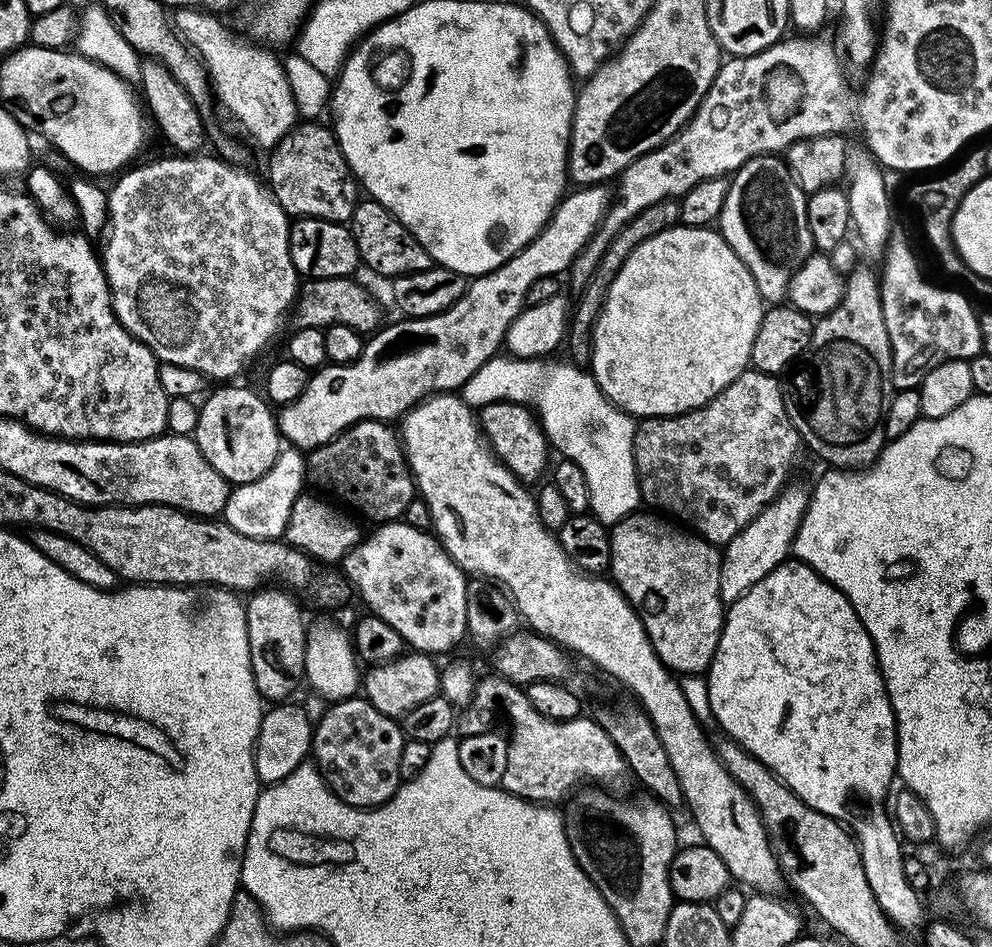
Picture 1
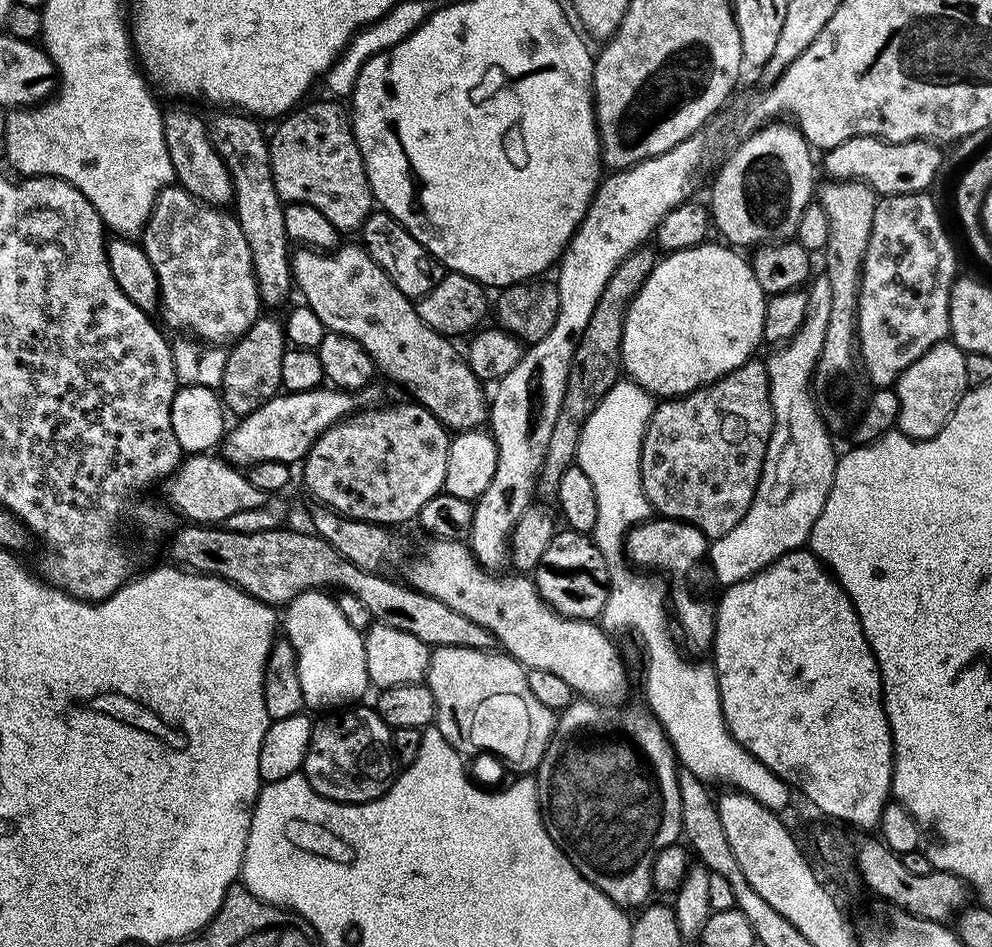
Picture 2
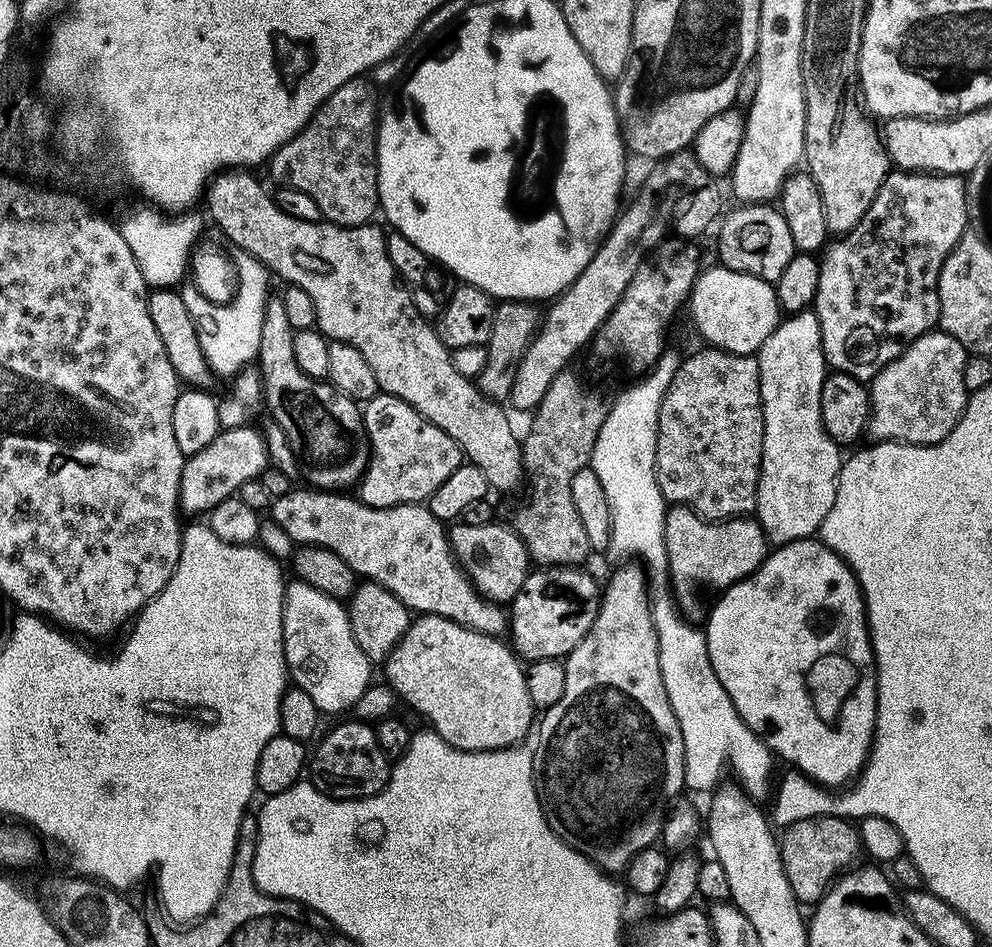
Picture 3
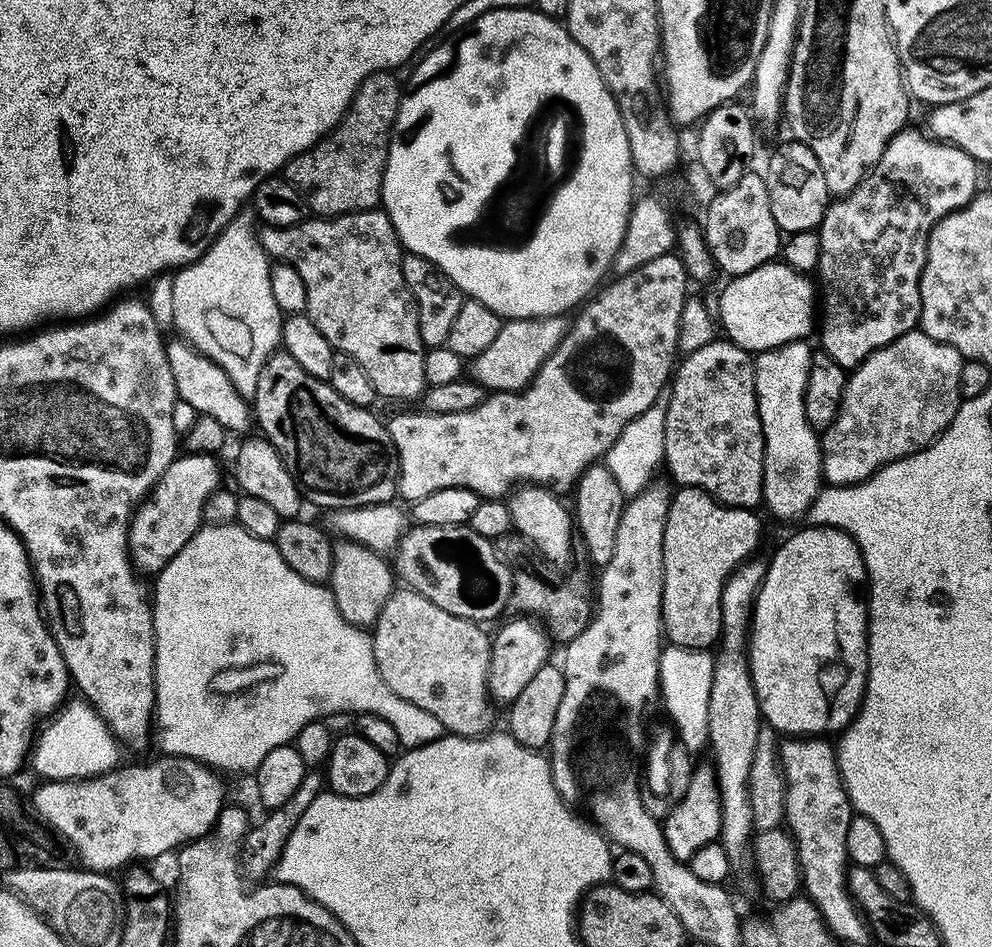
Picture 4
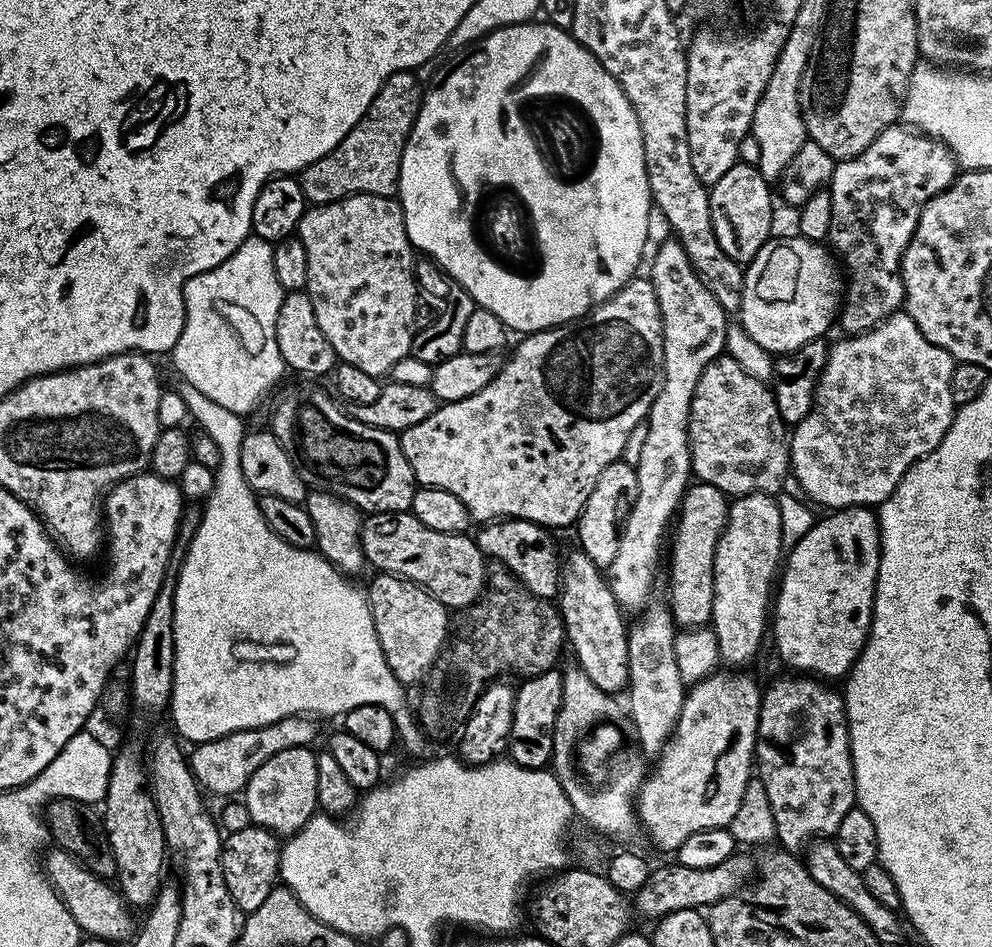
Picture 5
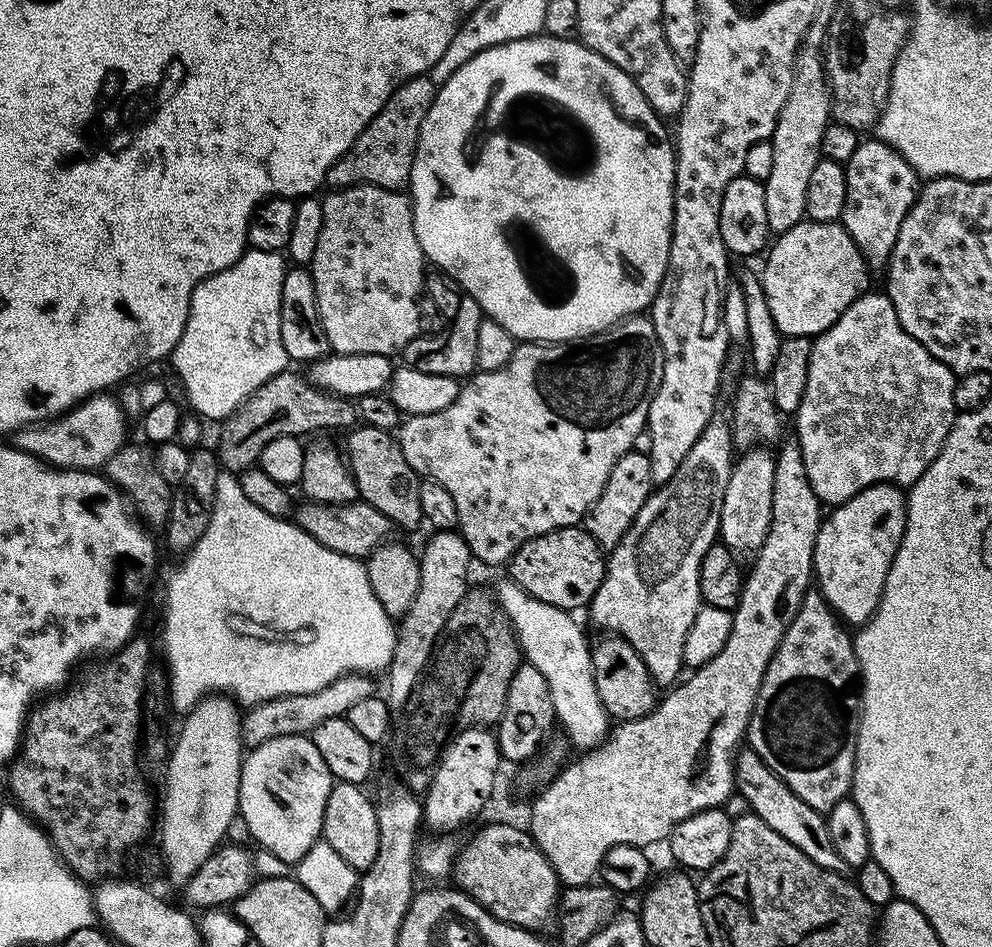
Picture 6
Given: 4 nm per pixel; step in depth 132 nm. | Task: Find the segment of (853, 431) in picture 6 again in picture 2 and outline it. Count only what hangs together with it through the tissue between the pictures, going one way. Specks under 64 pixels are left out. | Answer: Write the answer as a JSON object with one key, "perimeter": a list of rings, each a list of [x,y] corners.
{"perimeter":[[[951,342],[935,344],[933,348],[926,350],[926,354],[922,354],[922,358],[918,358],[918,362],[906,366],[903,374],[896,379],[894,391],[900,407],[898,418],[896,419],[896,428],[902,435],[908,436],[911,440],[929,440],[934,438],[934,434],[938,434],[938,430],[942,430],[946,426],[946,422],[952,417],[958,402],[968,389],[966,353],[957,344]]]}

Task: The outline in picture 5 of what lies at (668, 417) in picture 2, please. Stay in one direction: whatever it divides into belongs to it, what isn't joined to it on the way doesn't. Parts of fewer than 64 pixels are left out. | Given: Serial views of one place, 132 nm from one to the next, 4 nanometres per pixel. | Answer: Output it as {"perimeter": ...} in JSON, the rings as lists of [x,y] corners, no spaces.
{"perimeter":[[[721,354],[717,360],[710,362],[710,366],[706,366],[706,370],[702,370],[702,378],[698,378],[698,386],[694,390],[694,398],[690,402],[690,422],[688,423],[688,441],[690,442],[690,458],[692,459],[693,477],[701,484],[707,484],[709,489],[725,492],[728,498],[738,496],[749,496],[755,492],[766,492],[776,494],[781,491],[780,487],[784,484],[784,479],[790,476],[790,432],[786,427],[783,418],[778,414],[778,406],[774,402],[774,394],[771,387],[765,381],[758,378],[750,378],[750,374],[746,374],[746,370],[742,370],[742,366],[738,366],[738,362],[734,362],[734,358],[727,354]]]}

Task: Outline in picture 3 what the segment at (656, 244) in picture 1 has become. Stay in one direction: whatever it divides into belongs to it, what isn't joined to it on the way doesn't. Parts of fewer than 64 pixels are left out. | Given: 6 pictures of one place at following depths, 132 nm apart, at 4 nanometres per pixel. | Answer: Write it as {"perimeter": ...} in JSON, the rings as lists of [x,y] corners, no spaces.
{"perimeter":[[[717,266],[701,271],[692,287],[690,309],[696,328],[713,348],[736,352],[739,356],[759,353],[762,342],[770,338],[782,319],[782,309],[776,301],[776,289],[769,281],[750,274],[732,272]]]}

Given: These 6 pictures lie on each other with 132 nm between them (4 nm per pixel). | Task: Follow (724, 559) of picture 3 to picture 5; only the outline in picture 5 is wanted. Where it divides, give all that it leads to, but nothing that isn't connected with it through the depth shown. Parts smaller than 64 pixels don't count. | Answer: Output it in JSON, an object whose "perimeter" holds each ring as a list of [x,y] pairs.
{"perimeter":[[[693,483],[687,489],[687,499],[681,503],[678,509],[678,519],[674,524],[676,537],[672,540],[672,565],[668,568],[668,597],[666,597],[666,600],[670,605],[673,621],[684,630],[707,625],[712,618],[712,603],[714,602],[714,550],[716,549],[717,537],[715,535],[708,536],[707,506],[695,504],[692,501],[704,500],[708,495],[710,495],[710,489],[707,484]]]}

